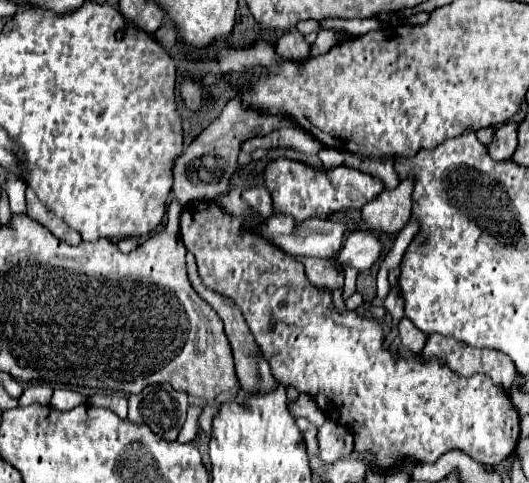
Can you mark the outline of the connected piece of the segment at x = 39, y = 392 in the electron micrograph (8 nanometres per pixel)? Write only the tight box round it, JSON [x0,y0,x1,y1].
[19,386,53,406]

